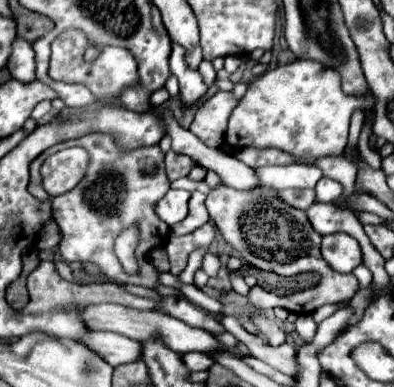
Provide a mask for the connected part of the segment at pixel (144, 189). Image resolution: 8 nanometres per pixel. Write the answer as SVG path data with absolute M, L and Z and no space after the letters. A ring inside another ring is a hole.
M92 133L80 139L66 141L62 145L54 145L46 149L38 159L30 163L30 183L28 191L38 197L38 199L48 199L48 193L42 187L42 177L40 177L40 167L46 161L46 157L66 149L66 147L84 147L90 153L90 165L86 171L86 177L66 195L58 195L52 201L54 207L54 221L58 223L62 231L62 241L60 241L60 255L66 263L94 263L100 267L100 271L116 281L122 283L132 283L132 285L142 285L142 287L154 287L158 271L152 267L148 261L148 253L154 247L162 247L168 241L168 225L158 219L154 205L158 199L166 195L170 189L170 181L166 179L164 171L164 153L160 151L158 145L154 147L142 147L136 151L120 153L112 141L110 135L104 133ZM128 227L138 227L138 247L136 247L136 257L140 265L148 265L148 269L138 269L138 273L130 275L122 269L118 257L114 255L114 241L116 237L128 229Z

